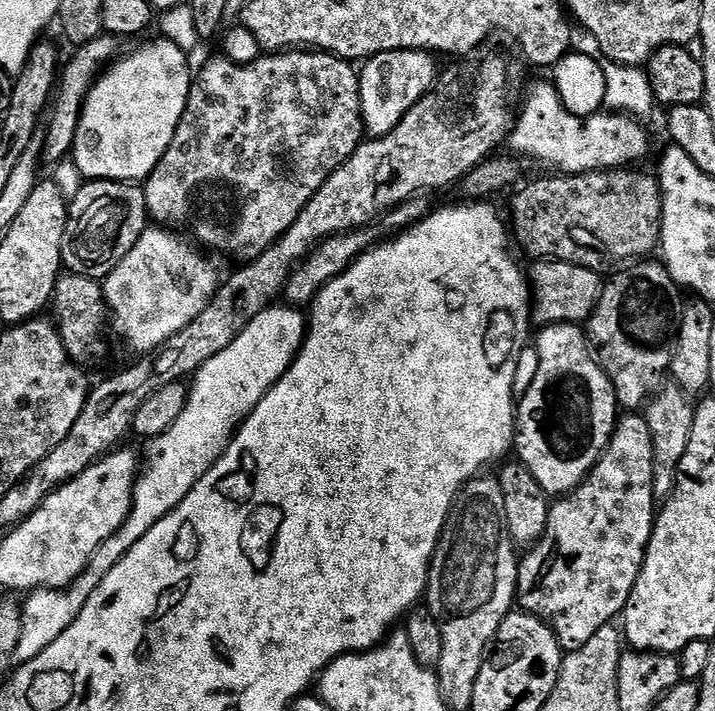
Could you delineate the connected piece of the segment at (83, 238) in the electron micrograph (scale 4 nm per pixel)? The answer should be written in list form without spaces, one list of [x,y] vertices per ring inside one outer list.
[[[118,180],[81,183],[78,194],[71,197],[68,205],[63,267],[74,275],[107,278],[128,257],[129,246],[140,241],[149,224],[143,187]]]

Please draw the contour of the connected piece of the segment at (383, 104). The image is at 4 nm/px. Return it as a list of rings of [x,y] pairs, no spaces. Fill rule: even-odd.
[[[390,50],[386,54],[371,56],[359,69],[360,108],[364,111],[364,130],[369,137],[390,134],[402,118],[428,92],[436,87],[438,79],[437,57],[431,52]],[[404,80],[408,88],[404,88]]]

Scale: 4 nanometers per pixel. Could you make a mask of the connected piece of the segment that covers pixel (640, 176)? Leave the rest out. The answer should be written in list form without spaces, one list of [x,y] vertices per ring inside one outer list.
[[[622,167],[603,172],[552,174],[549,180],[526,185],[512,200],[510,228],[515,243],[517,240],[541,261],[560,260],[601,274],[651,257],[648,255],[660,248],[664,209],[660,181],[655,175],[636,171],[640,170]]]

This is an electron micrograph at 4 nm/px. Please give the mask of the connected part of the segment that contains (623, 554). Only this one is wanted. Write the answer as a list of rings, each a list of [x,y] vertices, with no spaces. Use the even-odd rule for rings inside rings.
[[[640,414],[621,415],[616,426],[616,431],[612,434],[612,442],[604,452],[604,455],[601,456],[596,467],[589,472],[587,478],[584,479],[583,484],[579,488],[575,488],[573,492],[569,492],[566,496],[559,497],[549,507],[544,537],[542,537],[539,544],[535,545],[529,551],[532,553],[525,560],[523,558],[519,561],[518,571],[514,579],[514,587],[516,586],[517,590],[520,591],[520,600],[518,596],[519,607],[523,611],[530,613],[530,615],[544,621],[558,638],[560,647],[565,653],[570,653],[582,646],[586,646],[586,642],[590,642],[590,638],[594,638],[594,634],[598,634],[598,630],[602,630],[602,626],[613,623],[623,613],[624,607],[628,604],[630,594],[634,590],[634,582],[644,565],[644,554],[648,550],[648,543],[652,537],[652,525],[656,523],[657,518],[658,499],[655,496],[655,480],[652,473],[653,466],[654,446],[651,442],[650,426],[647,425],[645,417]]]

